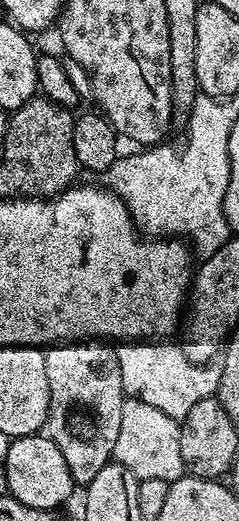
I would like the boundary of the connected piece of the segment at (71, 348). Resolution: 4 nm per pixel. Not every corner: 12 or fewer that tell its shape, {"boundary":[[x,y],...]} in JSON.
{"boundary":[[116,348],[44,352],[46,435],[73,485],[94,482],[122,427]]}

